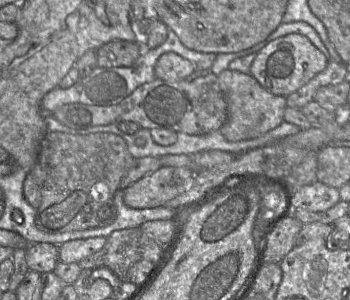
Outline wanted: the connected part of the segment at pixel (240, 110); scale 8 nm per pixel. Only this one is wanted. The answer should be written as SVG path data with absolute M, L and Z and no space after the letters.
M226 69L218 75L220 87L227 100L227 119L219 131L229 141L245 141L258 138L284 122L286 97L267 91L251 75Z

